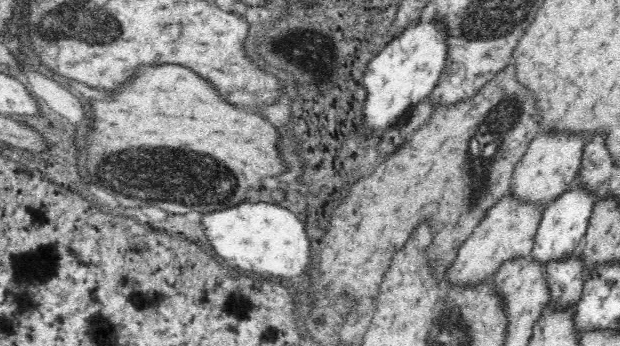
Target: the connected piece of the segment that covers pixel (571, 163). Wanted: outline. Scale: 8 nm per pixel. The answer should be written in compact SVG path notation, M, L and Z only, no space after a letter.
M544 133L536 137L526 155L522 157L522 163L518 163L514 173L512 191L520 197L528 199L540 199L542 203L550 203L554 197L564 193L568 187L572 187L578 181L578 173L582 169L582 149L586 145L586 139L582 135L570 135L570 133Z

